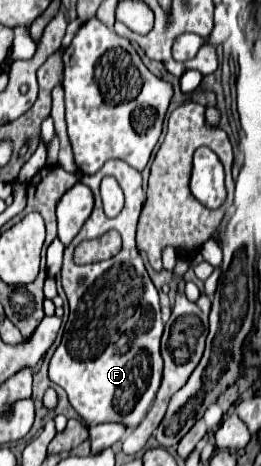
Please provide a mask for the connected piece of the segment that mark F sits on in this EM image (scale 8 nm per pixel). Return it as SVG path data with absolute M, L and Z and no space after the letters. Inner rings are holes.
M113 159L107 161L99 173L85 175L83 183L95 193L95 209L73 243L65 249L61 283L69 299L71 313L69 321L65 323L61 345L51 357L49 379L67 391L73 409L85 419L87 427L107 421L119 421L125 423L131 431L147 415L151 401L155 399L155 393L159 389L163 371L163 359L159 353L163 333L159 293L143 265L135 241L139 213L145 201L143 177L125 161ZM105 175L113 175L125 193L125 207L113 219L103 213L99 195L99 183ZM111 229L119 231L123 237L121 251L105 261L75 265L75 247L81 241L97 239Z

